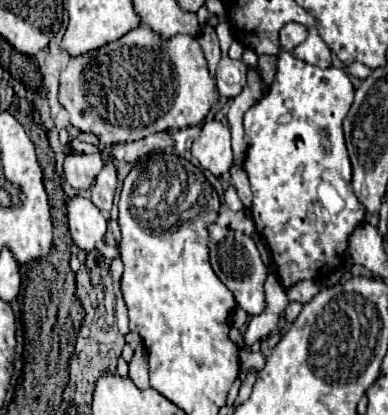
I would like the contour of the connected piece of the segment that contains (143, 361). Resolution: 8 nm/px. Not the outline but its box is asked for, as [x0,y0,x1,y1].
[130,347,150,389]

